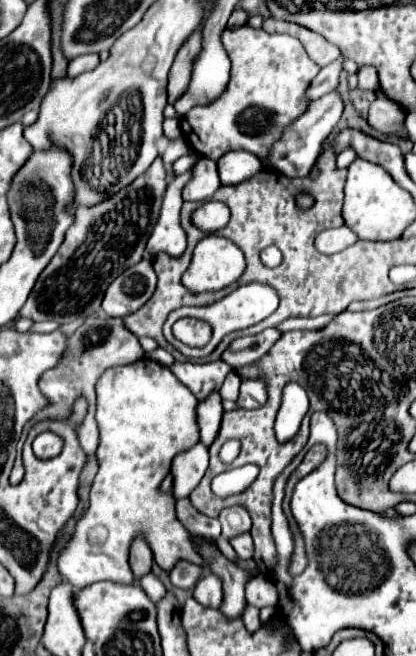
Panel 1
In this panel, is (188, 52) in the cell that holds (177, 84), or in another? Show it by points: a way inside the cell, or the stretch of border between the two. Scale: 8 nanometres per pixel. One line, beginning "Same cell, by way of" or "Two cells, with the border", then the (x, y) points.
Same cell, by way of (182, 67)

